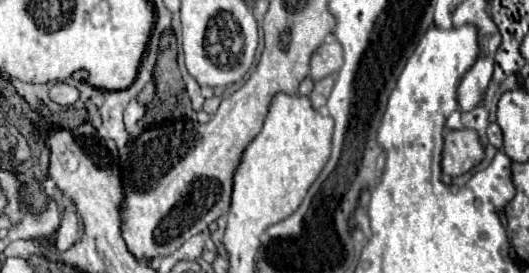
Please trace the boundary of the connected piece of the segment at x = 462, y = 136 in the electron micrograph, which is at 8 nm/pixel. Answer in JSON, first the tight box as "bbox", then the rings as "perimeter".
{"bbox":[441,128,485,176],"perimeter":[[[471,128],[449,130],[445,132],[445,146],[441,168],[449,176],[461,176],[475,168],[485,158],[485,146],[479,140],[479,134]]]}

